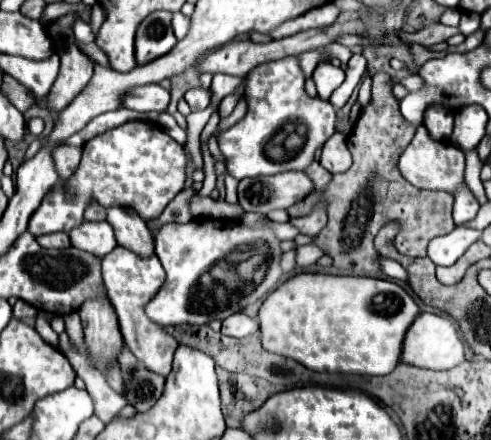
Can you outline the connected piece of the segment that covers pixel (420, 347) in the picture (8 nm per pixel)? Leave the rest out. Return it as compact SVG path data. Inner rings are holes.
M421 312L407 330L401 360L411 366L429 370L447 370L465 362L465 340L461 336L461 330L457 328L457 322L451 316Z

